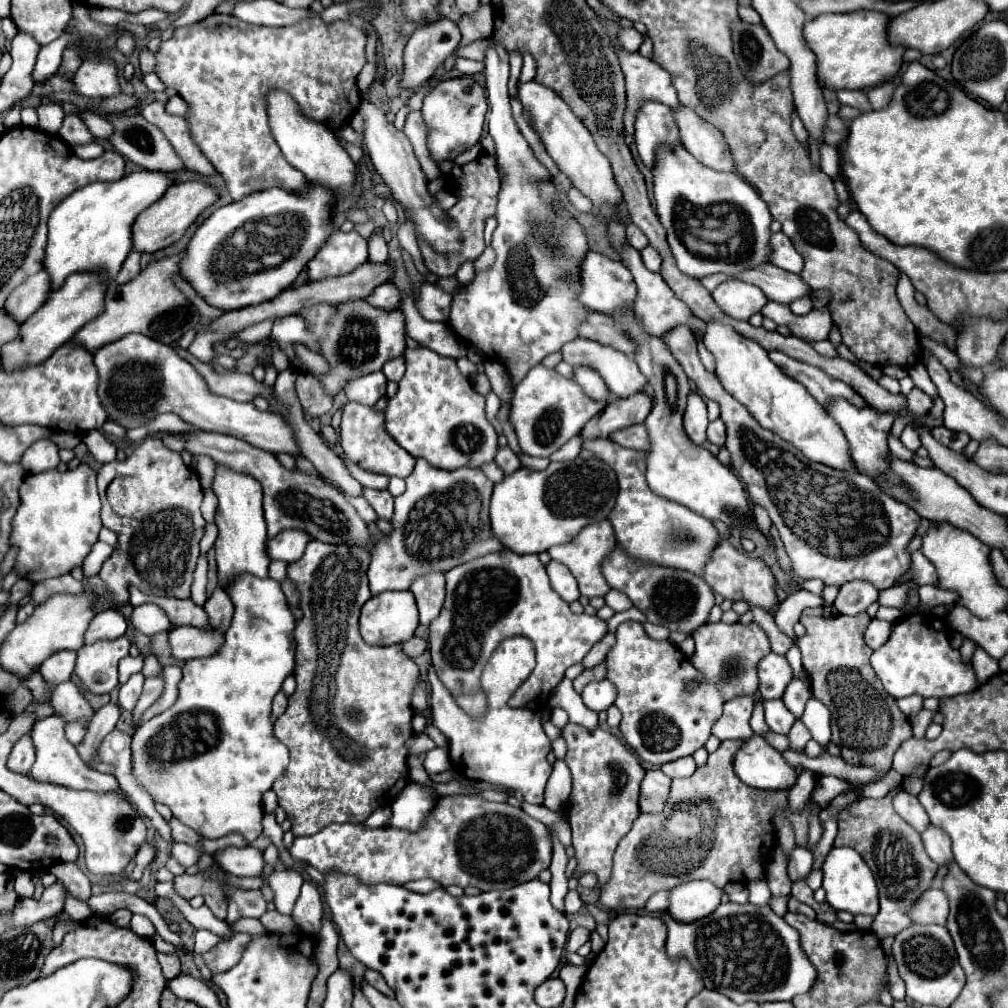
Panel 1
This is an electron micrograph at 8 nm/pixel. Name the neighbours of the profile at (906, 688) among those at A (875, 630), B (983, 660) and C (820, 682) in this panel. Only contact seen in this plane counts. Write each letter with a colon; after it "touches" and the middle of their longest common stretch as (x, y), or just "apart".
A: touches (887, 640)
B: touches (975, 675)
C: touches (879, 677)

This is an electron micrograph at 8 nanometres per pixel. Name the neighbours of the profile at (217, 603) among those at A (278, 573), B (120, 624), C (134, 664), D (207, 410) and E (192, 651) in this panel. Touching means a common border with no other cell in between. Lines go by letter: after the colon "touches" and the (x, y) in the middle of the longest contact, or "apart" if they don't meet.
A: apart
B: apart
C: apart
D: apart
E: touches (218, 631)

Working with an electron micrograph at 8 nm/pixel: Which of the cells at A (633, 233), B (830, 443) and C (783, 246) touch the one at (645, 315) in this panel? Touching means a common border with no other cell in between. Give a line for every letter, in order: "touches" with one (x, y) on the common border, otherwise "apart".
A: touches (632, 246)
B: touches (707, 348)
C: apart

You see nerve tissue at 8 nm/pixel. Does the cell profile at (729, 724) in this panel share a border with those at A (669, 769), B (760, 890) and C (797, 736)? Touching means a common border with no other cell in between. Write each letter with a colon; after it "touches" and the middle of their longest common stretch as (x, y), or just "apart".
A: apart
B: apart
C: apart

